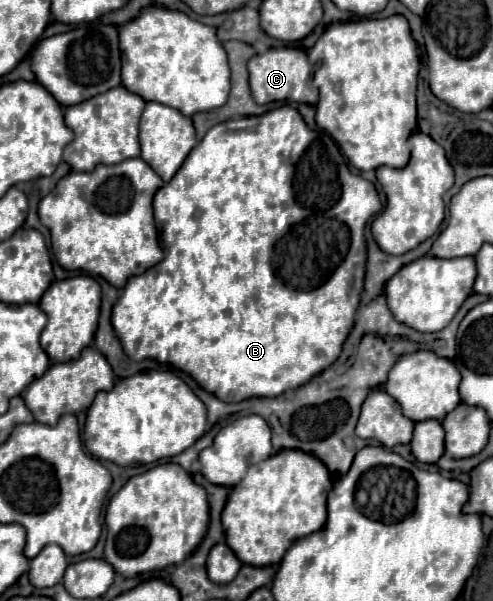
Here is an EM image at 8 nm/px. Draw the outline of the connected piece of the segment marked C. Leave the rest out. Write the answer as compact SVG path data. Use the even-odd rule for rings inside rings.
M295 47L269 49L249 59L249 85L253 91L253 99L261 105L271 101L299 101L315 105L319 97L319 89L313 83L313 65L309 63L307 53Z

